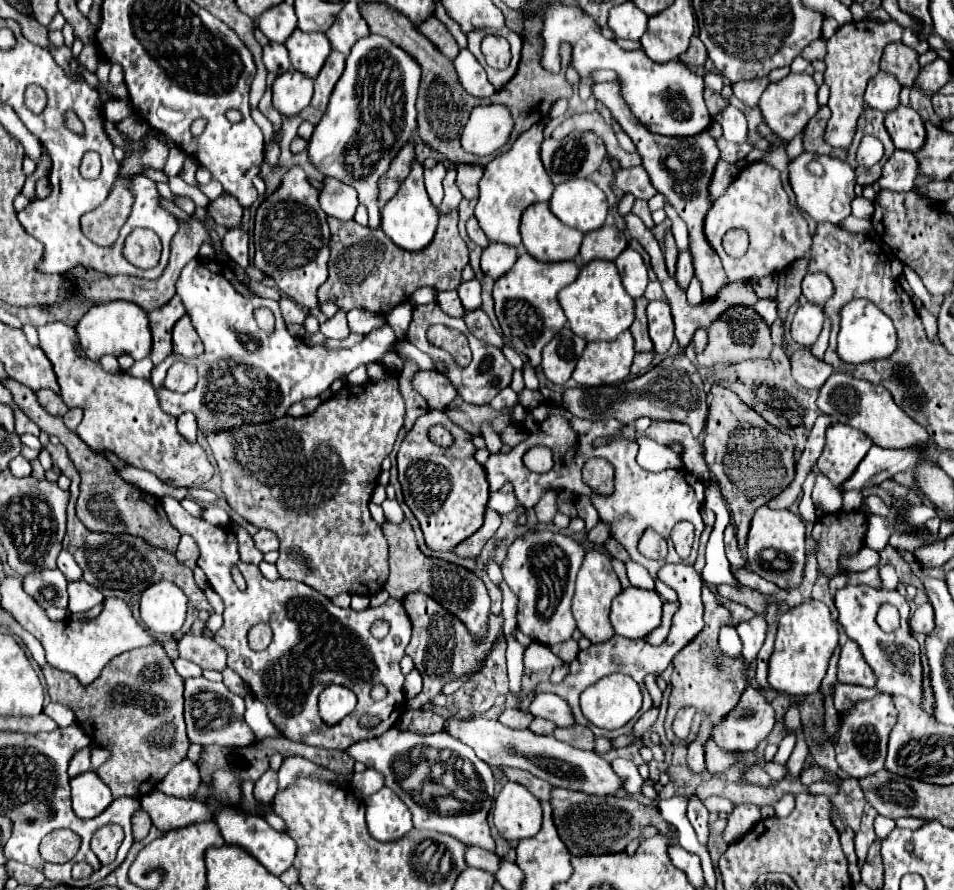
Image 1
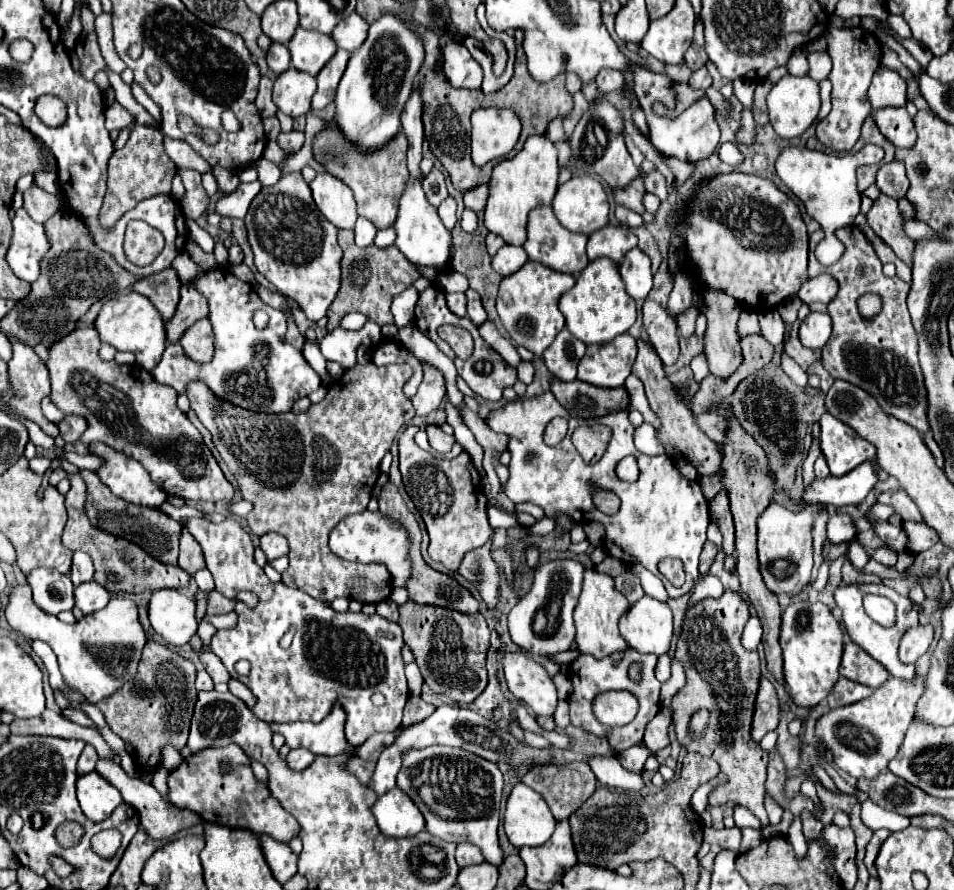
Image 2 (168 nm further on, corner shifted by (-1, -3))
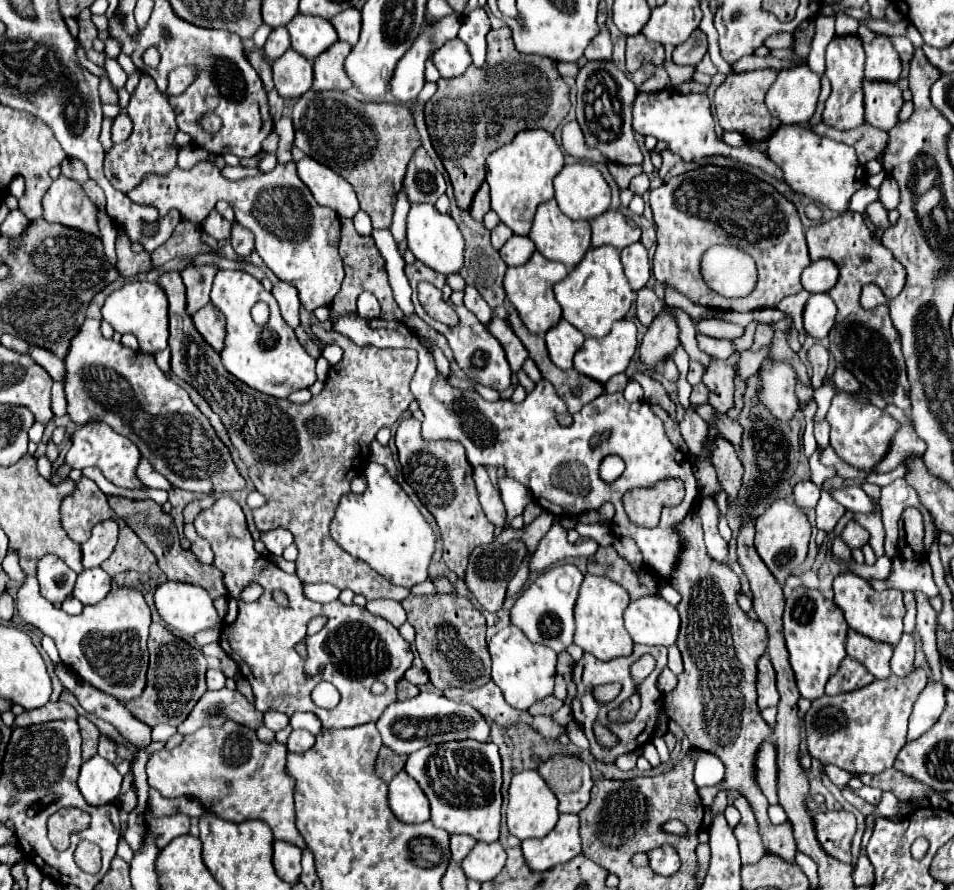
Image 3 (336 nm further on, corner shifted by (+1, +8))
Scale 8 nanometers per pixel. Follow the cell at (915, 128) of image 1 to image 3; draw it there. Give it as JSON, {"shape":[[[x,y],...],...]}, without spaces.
{"shape":[[[865,78],[865,120],[885,132],[899,124],[899,112],[903,106],[901,88],[897,84],[881,84]]]}

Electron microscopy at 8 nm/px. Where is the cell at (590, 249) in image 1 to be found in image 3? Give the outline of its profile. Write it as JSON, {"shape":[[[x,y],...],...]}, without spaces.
{"shape":[[[607,210],[601,216],[597,216],[591,222],[591,230],[593,230],[593,238],[591,238],[593,248],[611,244],[611,246],[623,250],[625,246],[629,246],[641,238],[639,226],[633,224],[631,220],[627,220],[621,212],[613,212],[613,210]]]}

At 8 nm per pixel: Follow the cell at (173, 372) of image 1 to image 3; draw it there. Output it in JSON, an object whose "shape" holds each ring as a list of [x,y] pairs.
{"shape":[[[87,318],[81,330],[71,340],[65,356],[63,390],[67,400],[67,414],[77,426],[89,422],[109,424],[115,432],[129,438],[141,450],[141,456],[147,458],[149,464],[175,488],[183,488],[195,494],[223,494],[245,488],[245,480],[237,472],[229,450],[217,438],[209,420],[201,412],[197,412],[197,406],[191,402],[189,394],[157,368],[153,356],[131,350],[113,340],[105,340],[99,330],[99,320]]]}

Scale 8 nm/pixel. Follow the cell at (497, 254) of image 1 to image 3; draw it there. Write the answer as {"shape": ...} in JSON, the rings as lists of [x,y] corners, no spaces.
{"shape":[[[515,234],[505,242],[505,248],[501,248],[499,254],[507,266],[519,266],[529,260],[533,250],[535,250],[535,244],[527,236]]]}

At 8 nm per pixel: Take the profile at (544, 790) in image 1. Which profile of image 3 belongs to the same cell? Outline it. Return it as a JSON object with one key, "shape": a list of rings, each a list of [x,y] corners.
{"shape":[[[553,756],[537,766],[541,778],[559,800],[559,812],[581,812],[589,802],[593,786],[589,764],[579,756]]]}

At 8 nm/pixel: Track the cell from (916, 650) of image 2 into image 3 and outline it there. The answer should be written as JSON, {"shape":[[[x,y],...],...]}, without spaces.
{"shape":[[[903,634],[899,644],[893,648],[893,658],[891,658],[891,670],[897,676],[905,676],[913,670],[913,656],[915,656],[915,636],[913,634]]]}

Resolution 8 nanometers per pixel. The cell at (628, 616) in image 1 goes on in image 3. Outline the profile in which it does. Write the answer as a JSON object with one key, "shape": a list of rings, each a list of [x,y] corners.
{"shape":[[[645,596],[625,610],[625,628],[635,644],[671,646],[679,632],[677,608],[661,596]]]}

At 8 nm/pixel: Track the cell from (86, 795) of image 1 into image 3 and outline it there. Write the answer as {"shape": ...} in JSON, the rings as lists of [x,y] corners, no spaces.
{"shape":[[[93,756],[83,762],[79,774],[79,790],[87,804],[101,806],[113,802],[121,792],[123,776],[117,772],[115,764],[107,762],[101,756]]]}

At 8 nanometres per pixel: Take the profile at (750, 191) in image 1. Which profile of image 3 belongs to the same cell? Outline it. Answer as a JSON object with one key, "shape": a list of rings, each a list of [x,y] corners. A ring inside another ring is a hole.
{"shape":[[[705,164],[689,170],[681,176],[667,180],[663,186],[651,190],[651,210],[657,228],[657,250],[653,256],[653,274],[659,282],[667,282],[677,288],[691,302],[709,306],[715,310],[737,310],[749,312],[759,308],[775,308],[785,296],[801,292],[801,272],[811,264],[807,242],[803,234],[803,224],[799,220],[797,208],[785,196],[781,196],[771,184],[759,180],[751,172],[739,168],[725,168],[715,164]],[[715,244],[731,244],[749,252],[757,264],[757,288],[751,296],[741,300],[725,300],[717,292],[709,290],[705,280],[701,280],[701,252]]]}

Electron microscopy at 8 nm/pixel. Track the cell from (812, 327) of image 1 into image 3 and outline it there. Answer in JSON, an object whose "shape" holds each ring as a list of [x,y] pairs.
{"shape":[[[811,294],[803,310],[803,328],[811,338],[825,338],[835,322],[837,308],[829,294]]]}

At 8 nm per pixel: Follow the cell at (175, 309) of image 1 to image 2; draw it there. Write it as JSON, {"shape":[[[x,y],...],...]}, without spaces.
{"shape":[[[183,285],[183,297],[179,301],[179,307],[177,307],[171,323],[165,325],[167,327],[167,339],[179,341],[189,325],[193,325],[195,321],[199,321],[207,315],[209,315],[207,299],[195,287]]]}

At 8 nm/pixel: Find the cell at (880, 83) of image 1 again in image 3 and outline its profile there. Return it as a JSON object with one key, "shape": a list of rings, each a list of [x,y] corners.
{"shape":[[[877,36],[871,44],[865,44],[865,78],[881,82],[897,82],[901,76],[901,60],[887,40],[887,36]]]}

